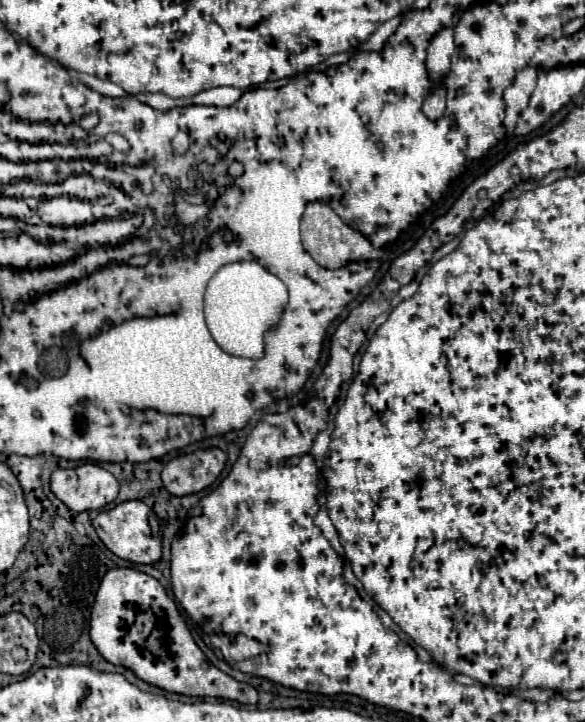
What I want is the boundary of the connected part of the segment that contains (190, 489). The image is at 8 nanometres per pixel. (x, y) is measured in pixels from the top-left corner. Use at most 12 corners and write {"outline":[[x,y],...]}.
{"outline":[[220,448],[180,454],[162,470],[174,496],[208,488],[224,470]]}

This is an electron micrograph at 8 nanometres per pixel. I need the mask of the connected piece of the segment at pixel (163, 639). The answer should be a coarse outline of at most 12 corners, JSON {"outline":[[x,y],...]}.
{"outline":[[106,572],[90,638],[168,692],[258,702],[206,660],[164,586]]}

